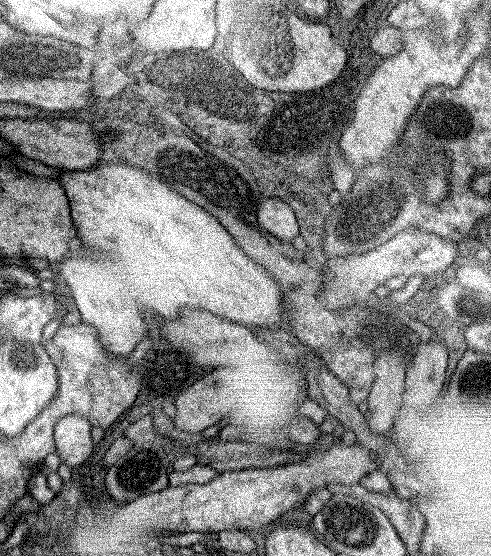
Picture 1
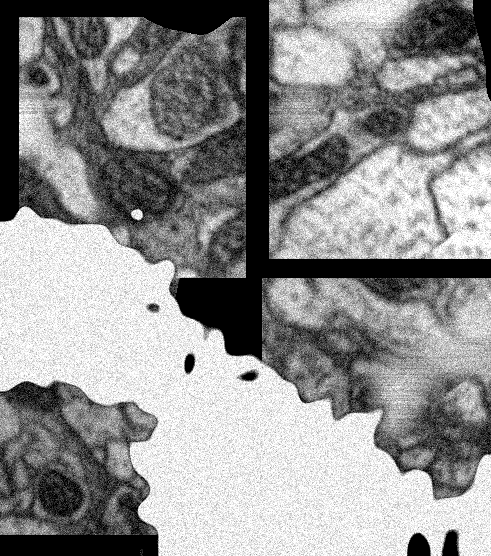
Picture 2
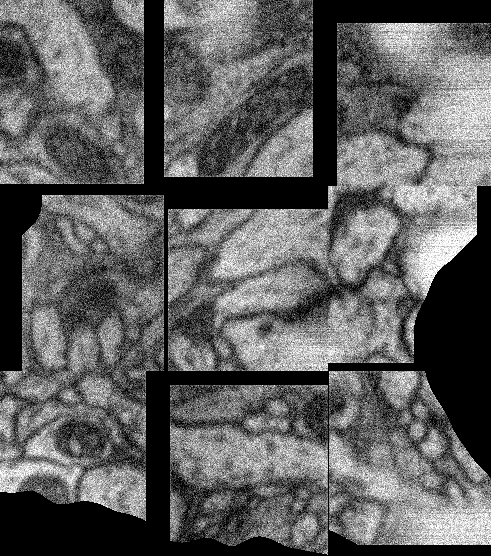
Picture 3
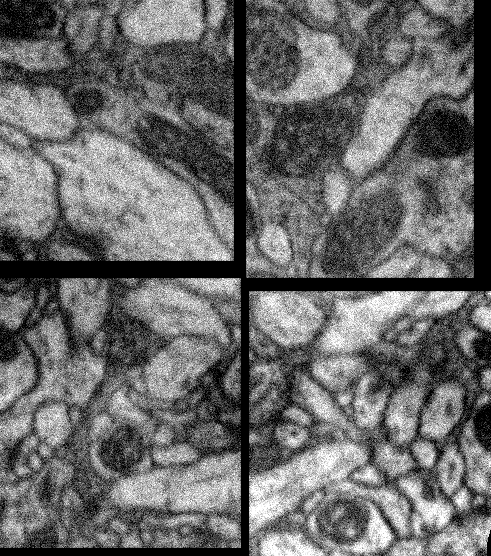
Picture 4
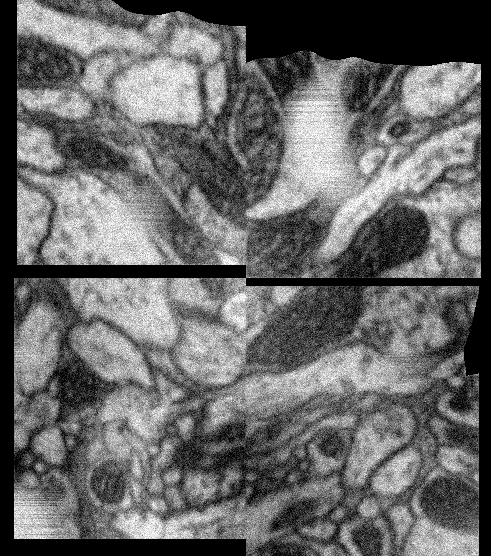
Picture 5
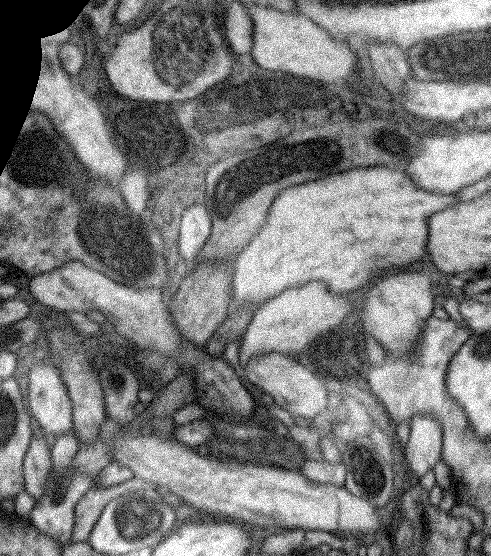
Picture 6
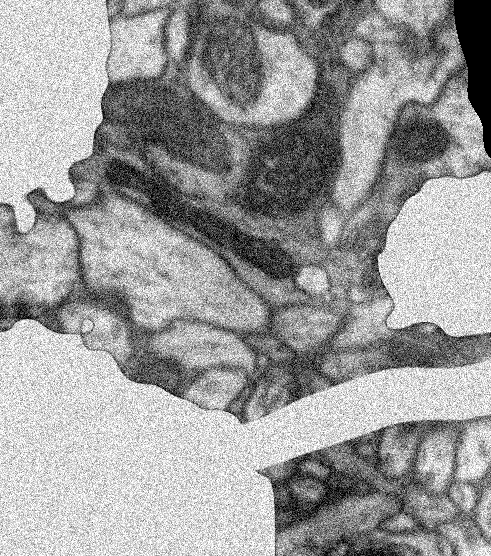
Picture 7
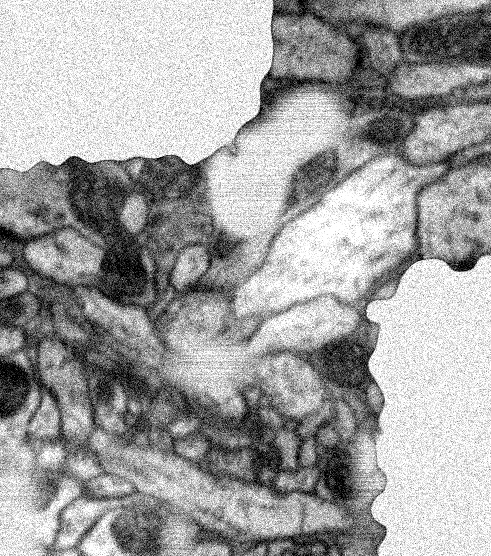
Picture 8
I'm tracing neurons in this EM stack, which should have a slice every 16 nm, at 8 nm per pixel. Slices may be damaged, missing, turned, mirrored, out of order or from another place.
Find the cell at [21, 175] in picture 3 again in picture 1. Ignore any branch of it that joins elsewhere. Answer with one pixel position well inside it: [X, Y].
[412, 253]

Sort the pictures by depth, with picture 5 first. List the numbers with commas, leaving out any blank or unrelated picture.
5, 2, 8, 6, 4, 7, 1, 3

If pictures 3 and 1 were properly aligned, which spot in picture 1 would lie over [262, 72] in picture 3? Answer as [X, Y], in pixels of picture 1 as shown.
[200, 129]

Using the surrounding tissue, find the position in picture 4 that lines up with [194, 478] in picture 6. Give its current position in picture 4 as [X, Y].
[292, 483]

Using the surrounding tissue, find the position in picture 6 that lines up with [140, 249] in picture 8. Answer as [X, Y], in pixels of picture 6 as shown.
[148, 225]

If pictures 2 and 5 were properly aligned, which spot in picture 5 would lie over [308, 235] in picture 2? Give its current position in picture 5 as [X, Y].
[153, 283]

